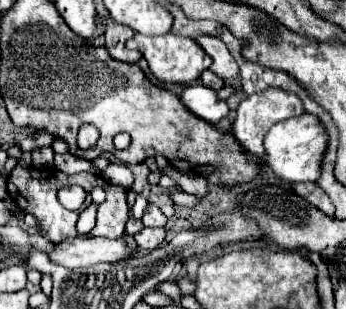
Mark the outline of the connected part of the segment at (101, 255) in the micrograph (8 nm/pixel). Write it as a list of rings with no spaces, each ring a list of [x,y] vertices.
[[[122,237],[120,239],[64,239],[62,243],[54,245],[50,251],[44,251],[52,263],[68,267],[68,269],[80,269],[80,267],[92,267],[96,263],[116,263],[120,259],[126,259],[134,255],[130,251]]]

